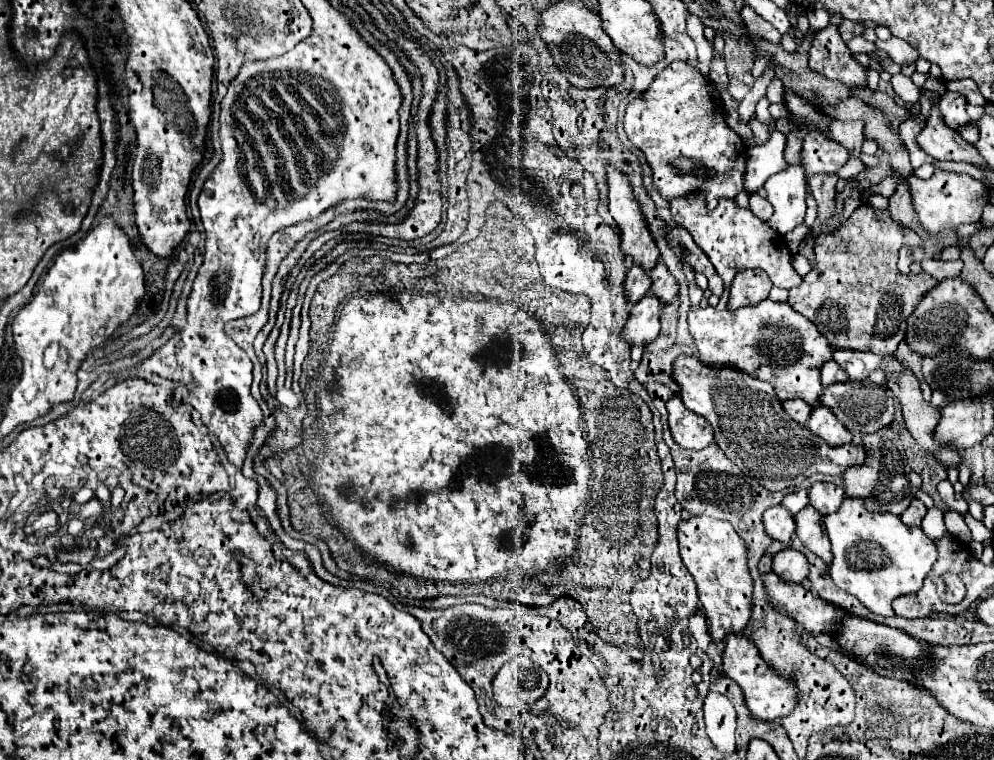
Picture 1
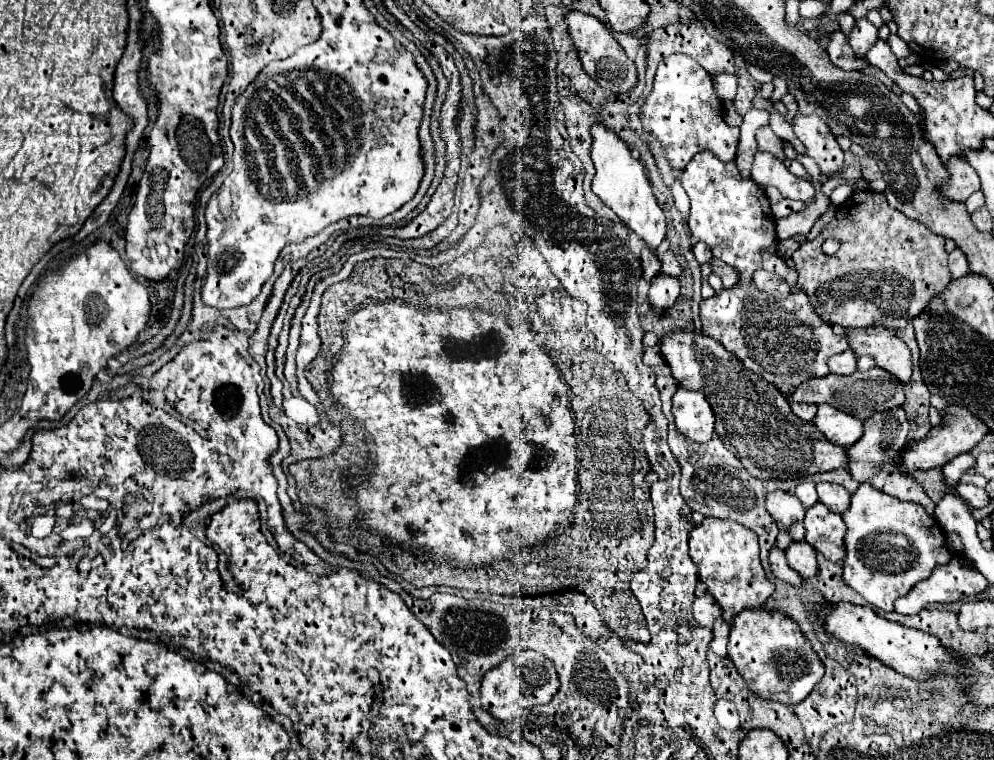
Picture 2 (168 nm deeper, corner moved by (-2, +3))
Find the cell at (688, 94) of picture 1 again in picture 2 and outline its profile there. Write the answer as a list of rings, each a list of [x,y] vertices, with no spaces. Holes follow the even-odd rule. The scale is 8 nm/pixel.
[[[672,54],[660,62],[652,94],[642,108],[642,124],[664,144],[666,158],[678,172],[702,150],[710,150],[724,162],[736,158],[740,130],[724,122],[712,76],[686,54]]]

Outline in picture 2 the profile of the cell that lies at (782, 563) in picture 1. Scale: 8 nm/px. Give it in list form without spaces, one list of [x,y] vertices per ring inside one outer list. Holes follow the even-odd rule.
[[[792,542],[786,548],[786,558],[788,564],[802,576],[802,578],[812,578],[818,572],[818,562],[816,562],[816,550],[808,542]]]

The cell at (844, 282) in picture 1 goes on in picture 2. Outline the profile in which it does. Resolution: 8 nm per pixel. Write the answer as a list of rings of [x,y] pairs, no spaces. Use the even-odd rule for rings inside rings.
[[[856,190],[844,204],[836,208],[836,216],[824,226],[824,230],[810,242],[802,244],[794,252],[794,262],[798,270],[798,288],[806,290],[810,304],[818,316],[832,326],[842,328],[864,328],[872,324],[884,324],[888,328],[900,330],[908,320],[918,316],[938,290],[944,290],[952,278],[948,272],[948,252],[944,250],[944,238],[932,234],[924,224],[906,218],[900,210],[888,206],[886,196],[872,190]],[[830,236],[842,236],[842,248],[834,256],[822,252],[822,242]]]

